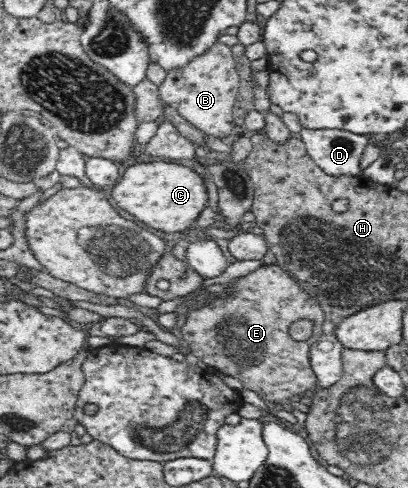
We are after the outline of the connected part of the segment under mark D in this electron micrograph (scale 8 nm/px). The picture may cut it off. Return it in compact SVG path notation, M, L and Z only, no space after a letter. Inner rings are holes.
M303 127L297 135L304 143L312 161L330 177L350 177L351 179L363 176L360 168L360 157L368 139L363 135L345 132L342 129L308 129Z

